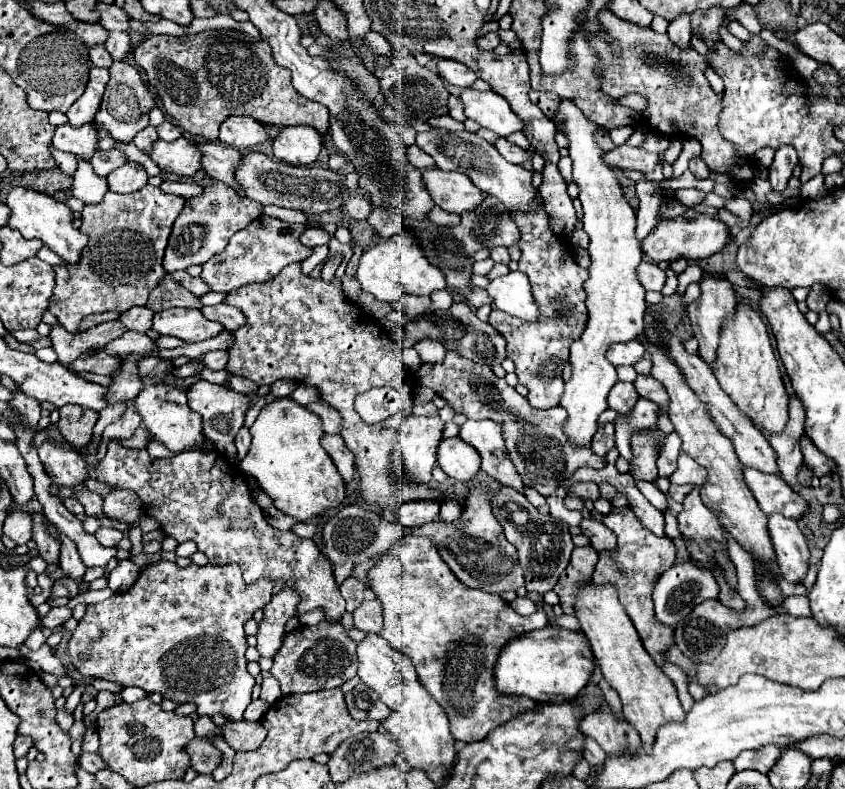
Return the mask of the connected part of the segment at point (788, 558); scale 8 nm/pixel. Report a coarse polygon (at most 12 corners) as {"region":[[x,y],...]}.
{"region":[[771,514],[781,576],[803,582],[809,548],[797,522]]}

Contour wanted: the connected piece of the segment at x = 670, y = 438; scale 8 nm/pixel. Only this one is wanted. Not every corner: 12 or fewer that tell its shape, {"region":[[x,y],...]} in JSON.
{"region":[[677,432],[667,436],[656,462],[658,476],[677,469],[682,442]]}

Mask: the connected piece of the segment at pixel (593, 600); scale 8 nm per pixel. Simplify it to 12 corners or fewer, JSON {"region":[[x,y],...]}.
{"region":[[583,582],[575,616],[625,720],[651,752],[685,718],[613,584]]}

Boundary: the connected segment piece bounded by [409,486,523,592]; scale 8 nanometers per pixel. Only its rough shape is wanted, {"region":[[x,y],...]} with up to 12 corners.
{"region":[[477,486],[455,522],[409,530],[431,536],[465,584],[519,590],[523,568]]}

